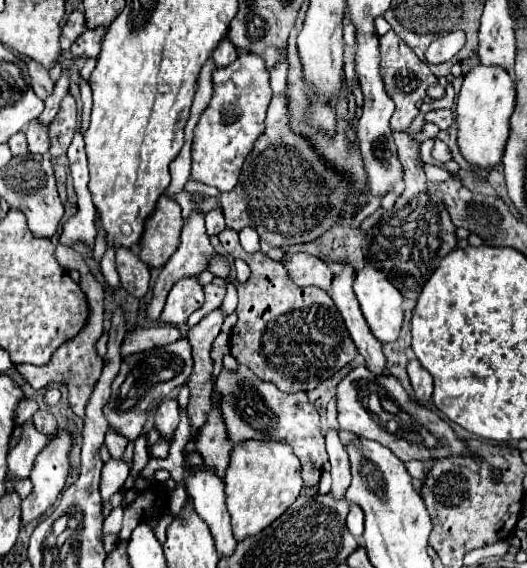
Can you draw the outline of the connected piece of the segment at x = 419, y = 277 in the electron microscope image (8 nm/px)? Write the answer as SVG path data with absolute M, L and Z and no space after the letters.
M394 131L394 143L398 147L398 157L404 167L404 183L406 189L398 197L396 205L382 215L382 219L366 233L362 241L362 251L374 269L386 273L388 281L396 285L396 289L404 295L404 299L418 299L424 283L430 279L432 271L440 265L442 257L446 257L456 247L456 227L450 221L444 205L430 197L426 189L426 175L422 167L416 163L416 155L420 155L420 147L412 141L408 133Z

